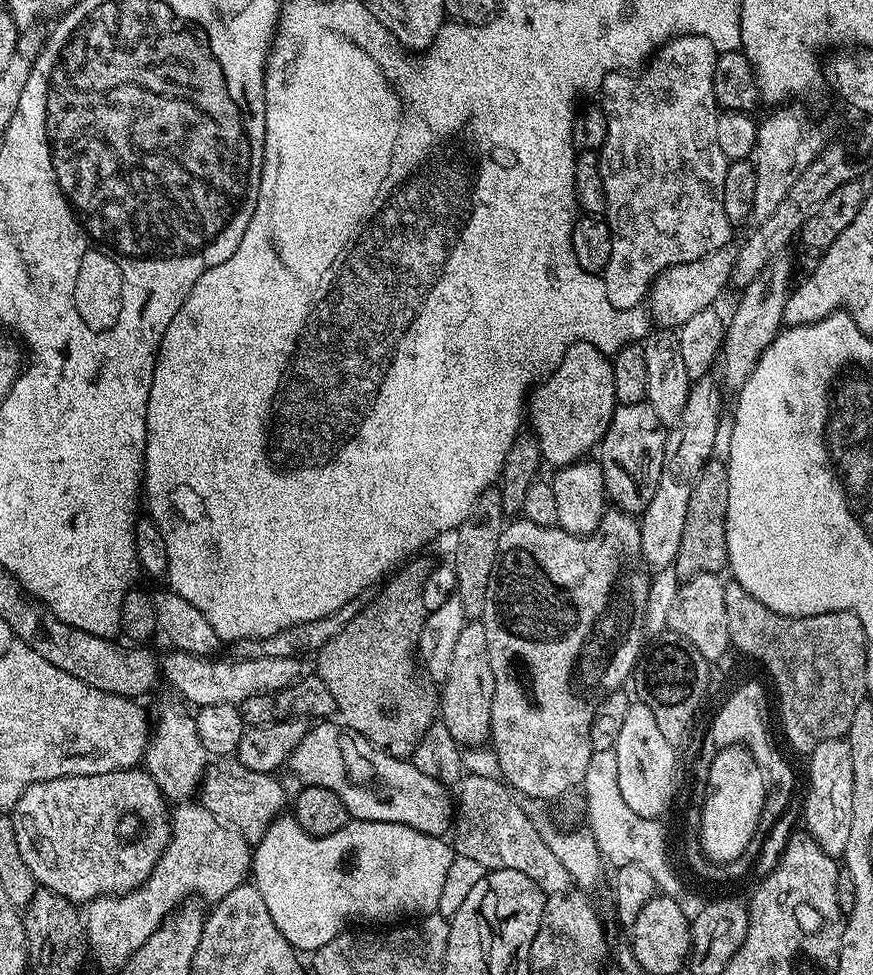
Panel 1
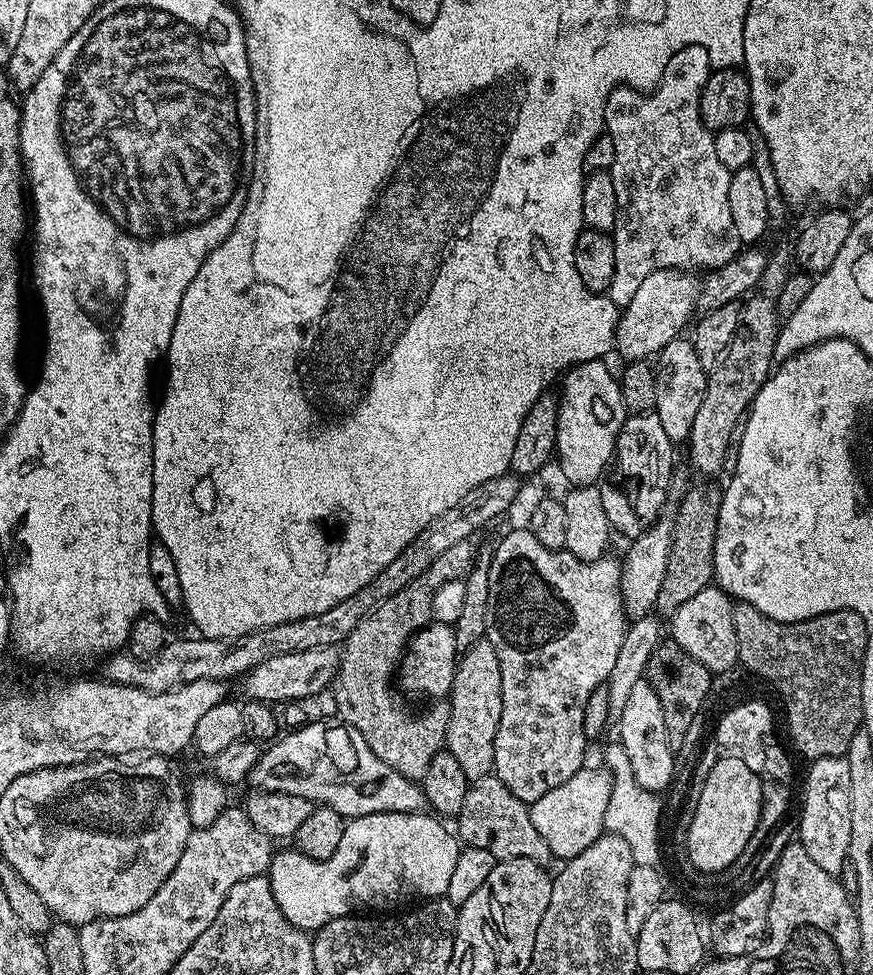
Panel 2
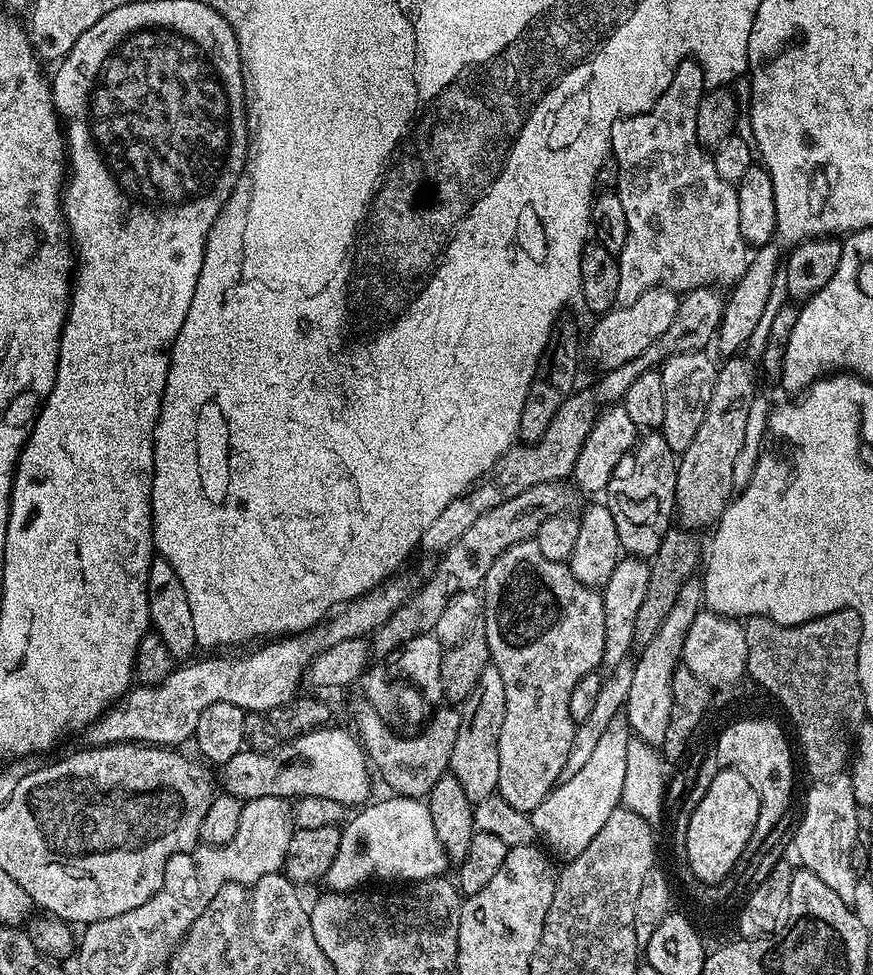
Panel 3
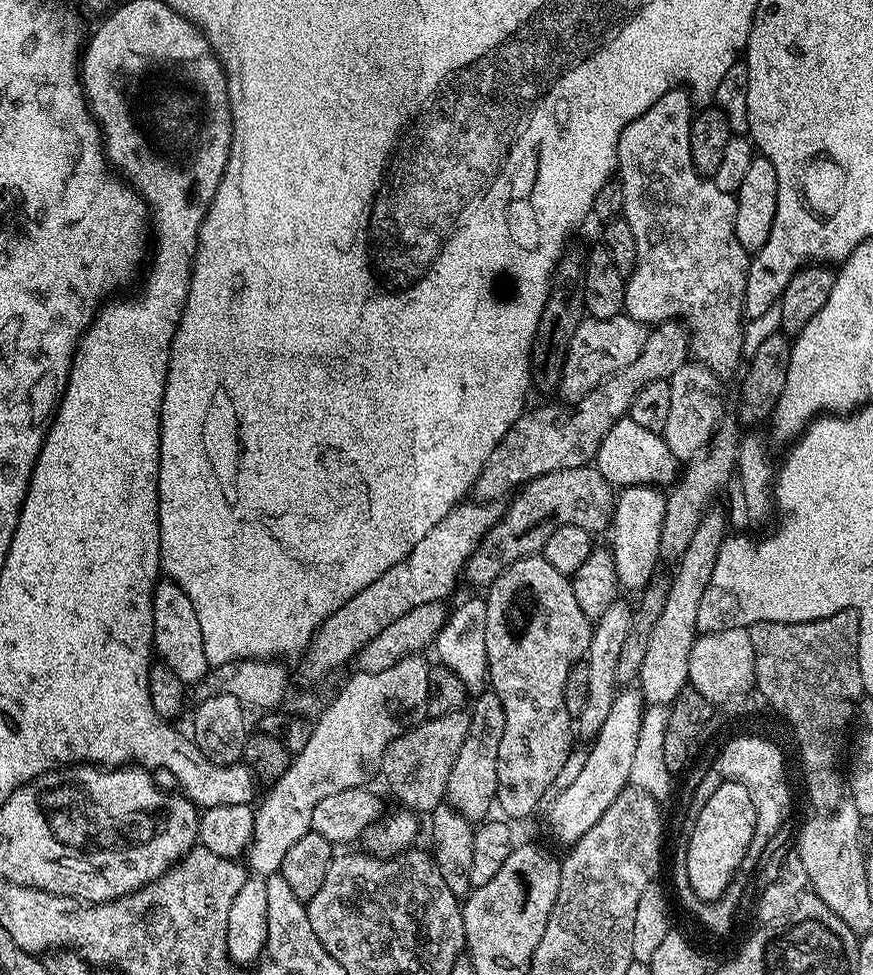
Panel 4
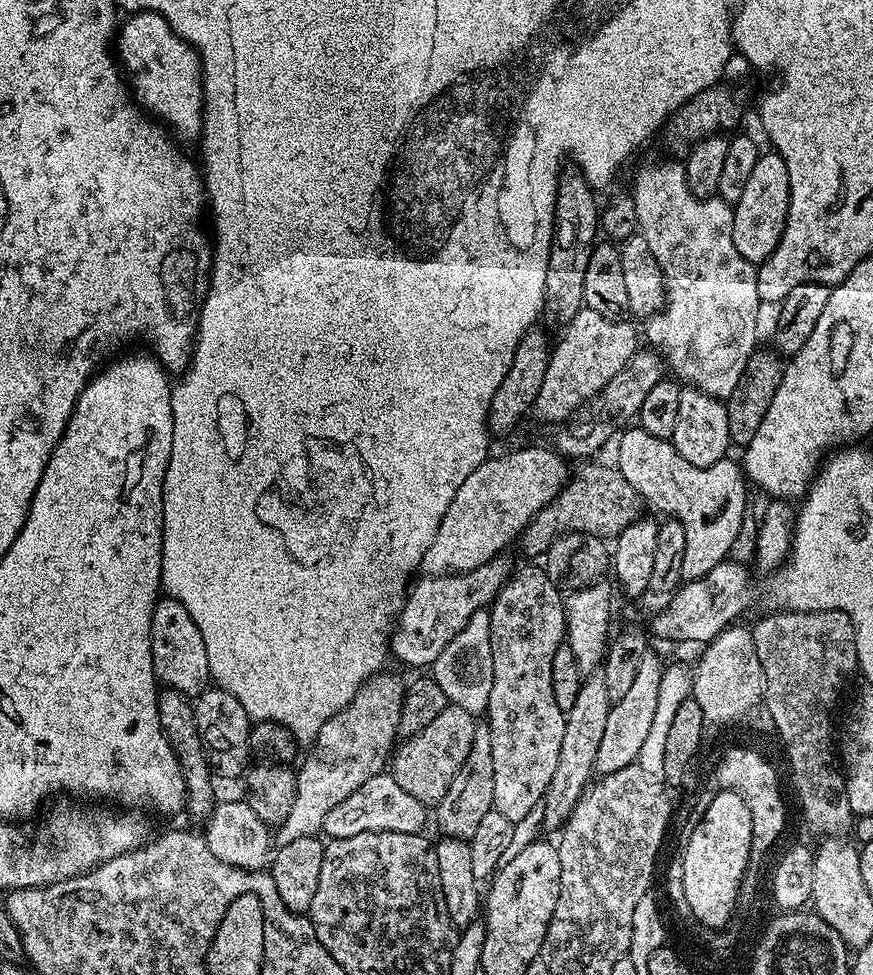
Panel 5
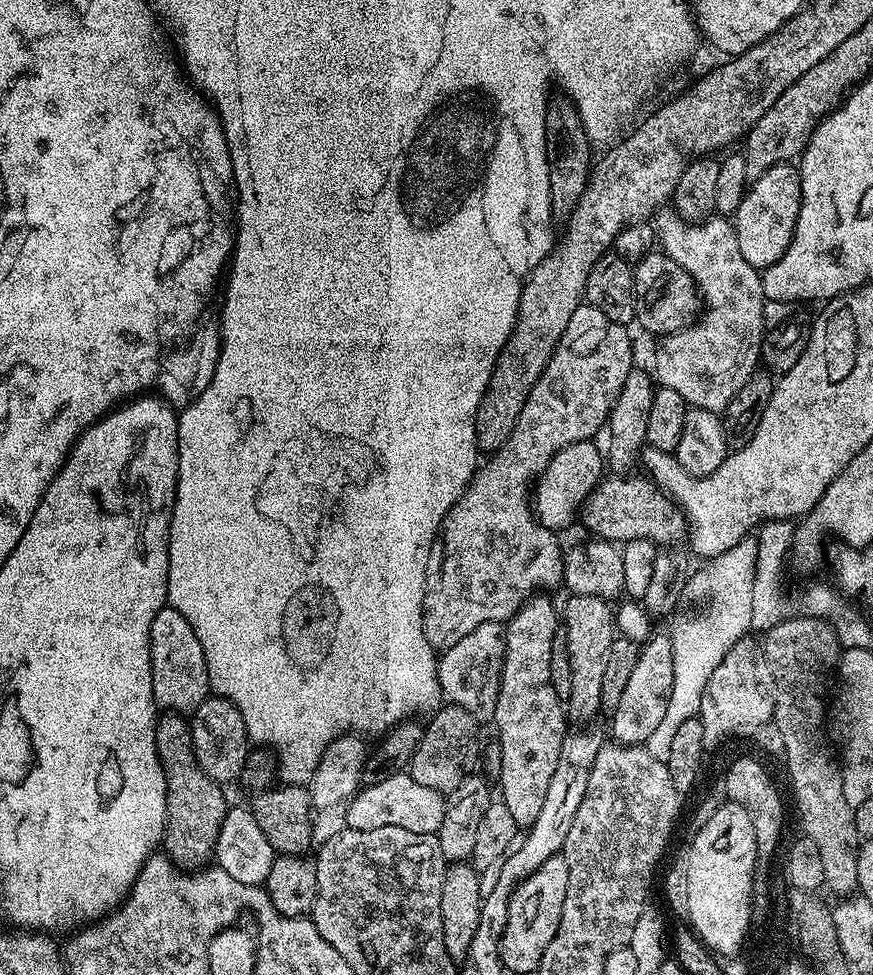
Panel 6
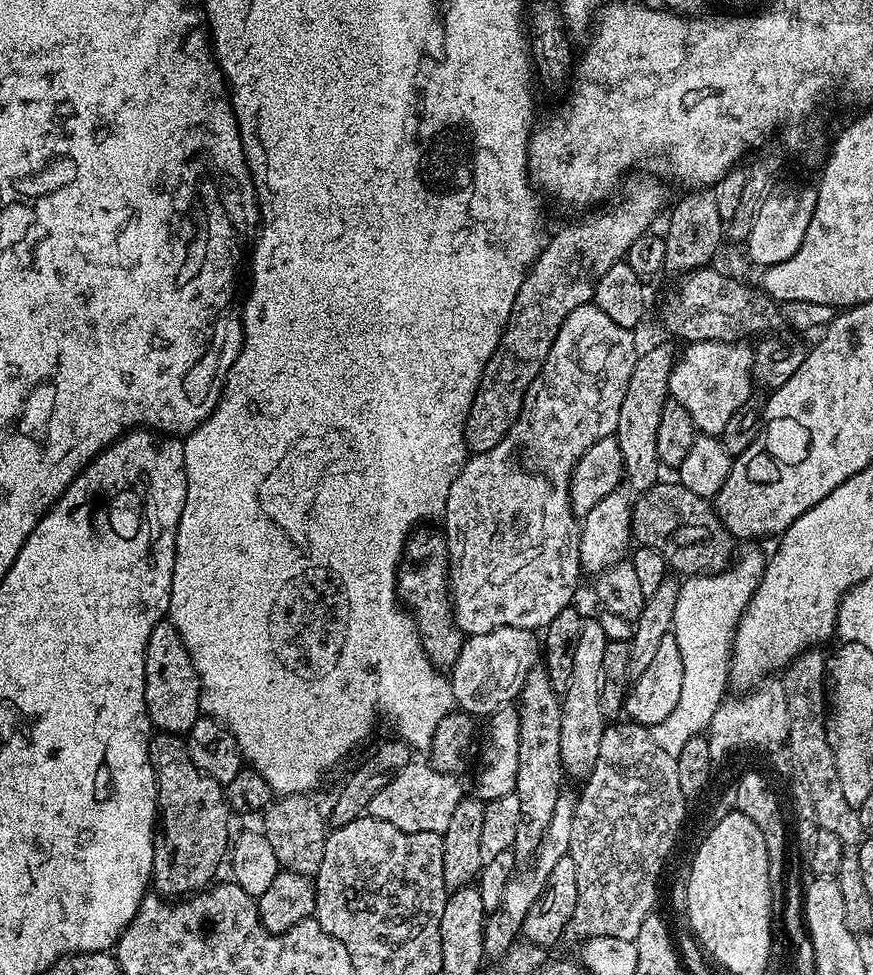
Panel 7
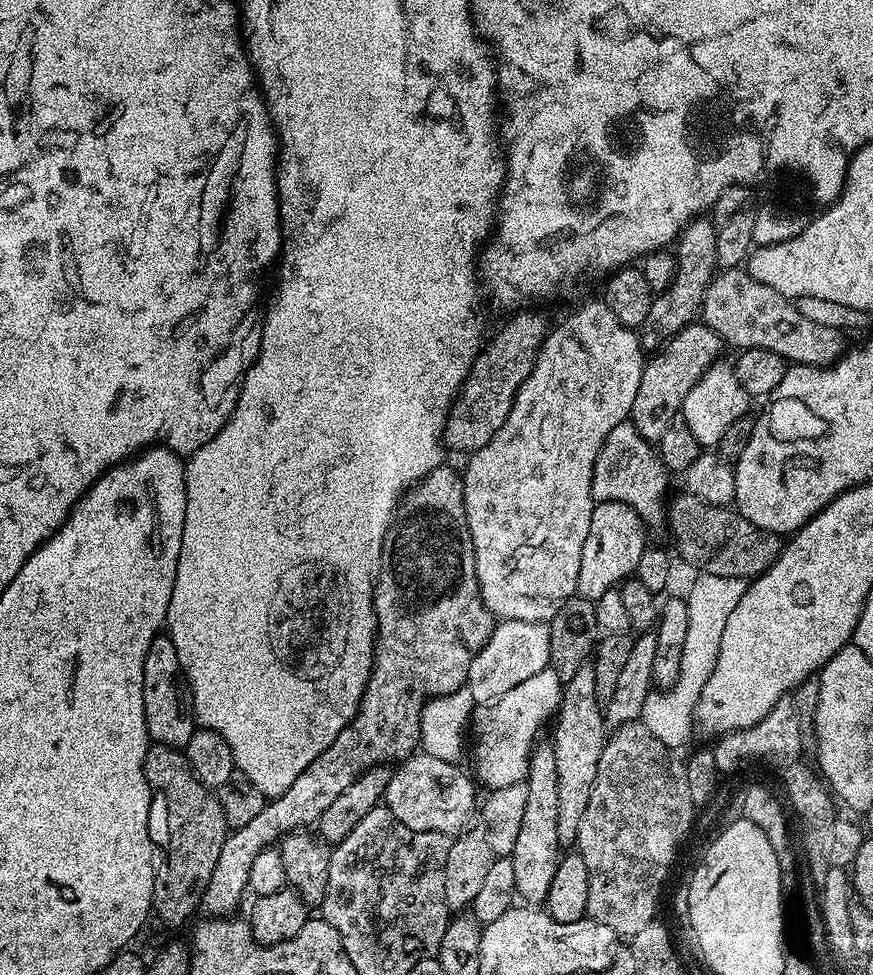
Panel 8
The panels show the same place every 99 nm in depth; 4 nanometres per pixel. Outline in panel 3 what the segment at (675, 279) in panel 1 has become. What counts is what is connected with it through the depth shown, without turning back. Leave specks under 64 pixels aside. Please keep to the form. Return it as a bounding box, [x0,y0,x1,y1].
[586,286,680,369]

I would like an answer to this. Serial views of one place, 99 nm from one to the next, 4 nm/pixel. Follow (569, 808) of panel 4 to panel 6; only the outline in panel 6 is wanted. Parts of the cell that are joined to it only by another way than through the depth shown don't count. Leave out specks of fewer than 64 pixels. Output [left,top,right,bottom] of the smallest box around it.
[610,633,674,744]

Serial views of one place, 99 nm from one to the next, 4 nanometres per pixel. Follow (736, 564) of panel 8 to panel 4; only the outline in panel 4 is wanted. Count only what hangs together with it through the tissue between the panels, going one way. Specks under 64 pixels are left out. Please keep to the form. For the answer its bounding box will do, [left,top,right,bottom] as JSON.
[463,466,616,590]

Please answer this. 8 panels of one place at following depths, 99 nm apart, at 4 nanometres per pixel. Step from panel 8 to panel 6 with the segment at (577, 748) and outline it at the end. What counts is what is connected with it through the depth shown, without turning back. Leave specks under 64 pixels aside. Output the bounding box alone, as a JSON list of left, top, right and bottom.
[562,595,614,726]

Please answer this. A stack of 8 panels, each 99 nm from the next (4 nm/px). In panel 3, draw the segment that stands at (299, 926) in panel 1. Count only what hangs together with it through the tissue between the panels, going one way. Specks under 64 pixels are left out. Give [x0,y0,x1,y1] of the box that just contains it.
[326,794,450,891]

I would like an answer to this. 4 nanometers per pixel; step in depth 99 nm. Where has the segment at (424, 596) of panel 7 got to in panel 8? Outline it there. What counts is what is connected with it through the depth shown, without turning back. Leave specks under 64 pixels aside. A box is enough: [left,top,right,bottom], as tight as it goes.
[200,466,494,918]

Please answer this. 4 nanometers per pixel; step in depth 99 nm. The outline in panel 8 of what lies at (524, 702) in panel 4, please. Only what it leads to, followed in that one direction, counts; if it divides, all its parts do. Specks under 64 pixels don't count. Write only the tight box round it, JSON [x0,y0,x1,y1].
[511,742,562,906]

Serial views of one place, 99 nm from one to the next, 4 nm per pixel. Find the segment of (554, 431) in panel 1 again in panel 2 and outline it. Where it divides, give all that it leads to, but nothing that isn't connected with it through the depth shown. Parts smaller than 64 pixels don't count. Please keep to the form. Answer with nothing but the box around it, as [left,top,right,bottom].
[554,359,626,486]

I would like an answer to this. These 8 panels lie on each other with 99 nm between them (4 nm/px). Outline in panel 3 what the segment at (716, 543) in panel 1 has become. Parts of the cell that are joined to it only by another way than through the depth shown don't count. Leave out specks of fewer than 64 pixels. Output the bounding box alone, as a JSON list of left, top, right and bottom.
[634,526,702,645]

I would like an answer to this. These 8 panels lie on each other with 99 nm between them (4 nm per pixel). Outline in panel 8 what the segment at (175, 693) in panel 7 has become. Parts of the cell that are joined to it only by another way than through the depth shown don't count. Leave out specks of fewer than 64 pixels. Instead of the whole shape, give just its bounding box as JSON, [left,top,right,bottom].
[142,634,198,750]

